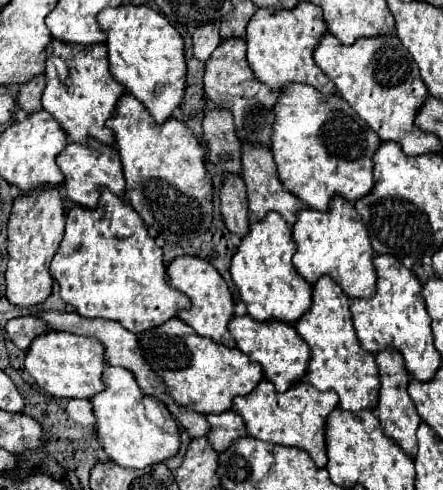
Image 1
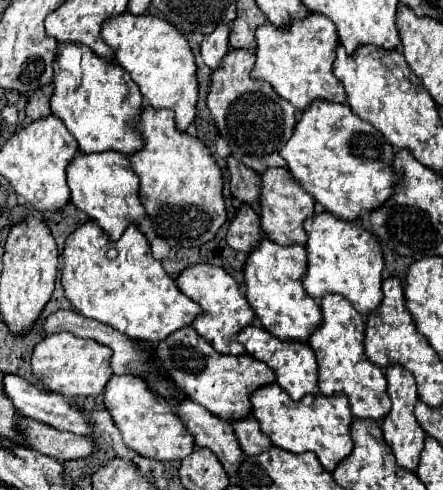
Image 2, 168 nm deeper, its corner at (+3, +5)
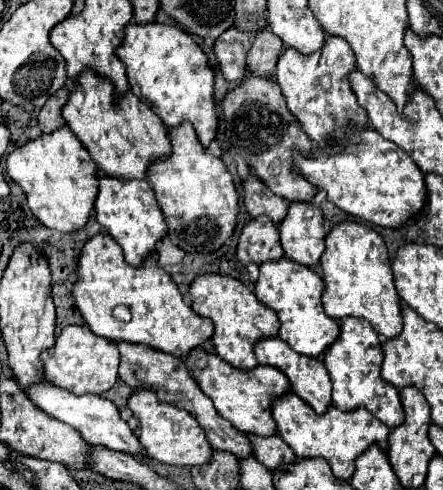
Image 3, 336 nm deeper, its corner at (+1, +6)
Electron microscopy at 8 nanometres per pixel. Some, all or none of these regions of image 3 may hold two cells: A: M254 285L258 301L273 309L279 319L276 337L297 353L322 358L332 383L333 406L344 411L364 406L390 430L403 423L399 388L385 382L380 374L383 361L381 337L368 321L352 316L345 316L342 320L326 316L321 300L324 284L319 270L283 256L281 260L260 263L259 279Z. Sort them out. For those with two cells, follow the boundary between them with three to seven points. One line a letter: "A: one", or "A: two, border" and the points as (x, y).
A: two, border (338, 320), (338, 334), (326, 347), (321, 356)

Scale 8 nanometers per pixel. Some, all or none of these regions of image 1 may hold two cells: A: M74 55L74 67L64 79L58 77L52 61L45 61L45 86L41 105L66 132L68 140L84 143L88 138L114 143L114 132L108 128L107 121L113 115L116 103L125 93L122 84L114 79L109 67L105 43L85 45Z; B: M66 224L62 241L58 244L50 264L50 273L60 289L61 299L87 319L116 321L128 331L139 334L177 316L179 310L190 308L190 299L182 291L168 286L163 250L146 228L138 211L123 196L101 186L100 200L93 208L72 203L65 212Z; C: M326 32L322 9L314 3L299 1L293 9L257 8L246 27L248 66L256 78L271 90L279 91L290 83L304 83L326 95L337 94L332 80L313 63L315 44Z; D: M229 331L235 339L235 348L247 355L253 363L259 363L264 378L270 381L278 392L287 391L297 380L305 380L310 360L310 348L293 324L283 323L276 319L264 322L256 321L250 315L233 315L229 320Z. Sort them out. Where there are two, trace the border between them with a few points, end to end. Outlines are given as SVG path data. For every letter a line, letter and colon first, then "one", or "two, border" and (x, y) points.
A: one
B: one
C: one
D: one

